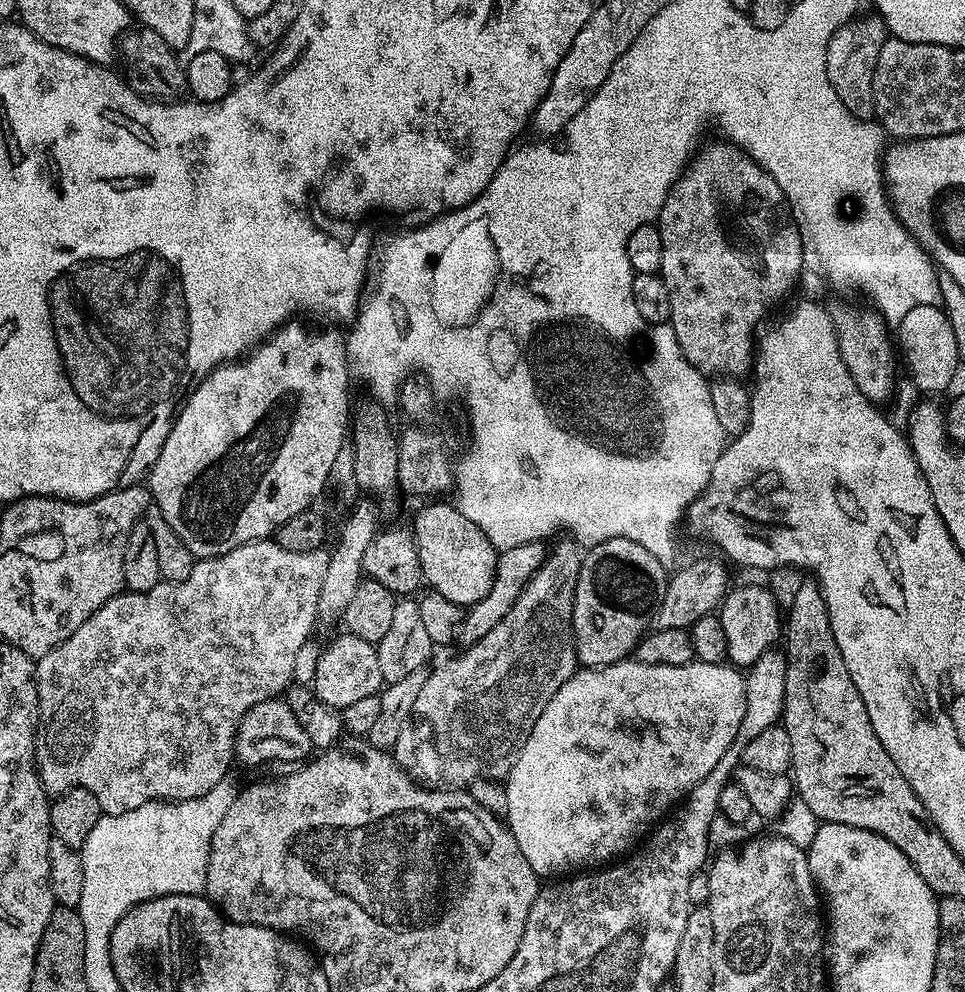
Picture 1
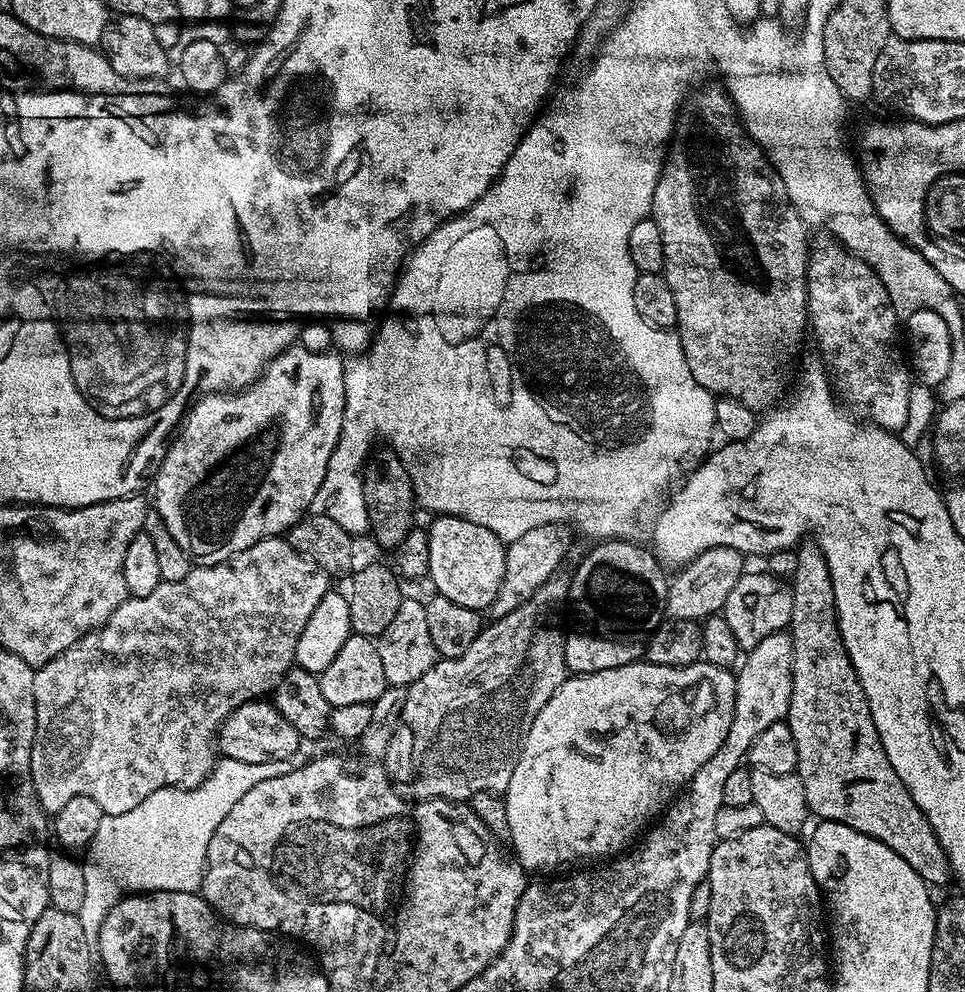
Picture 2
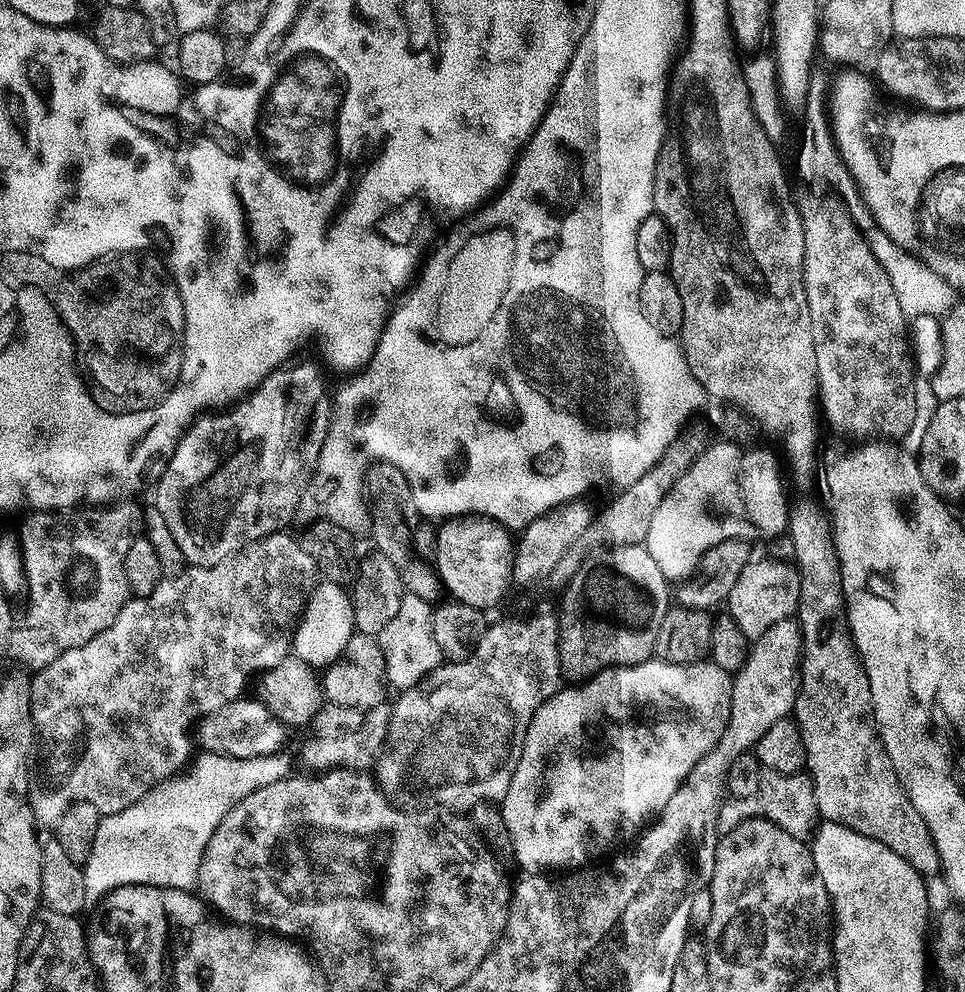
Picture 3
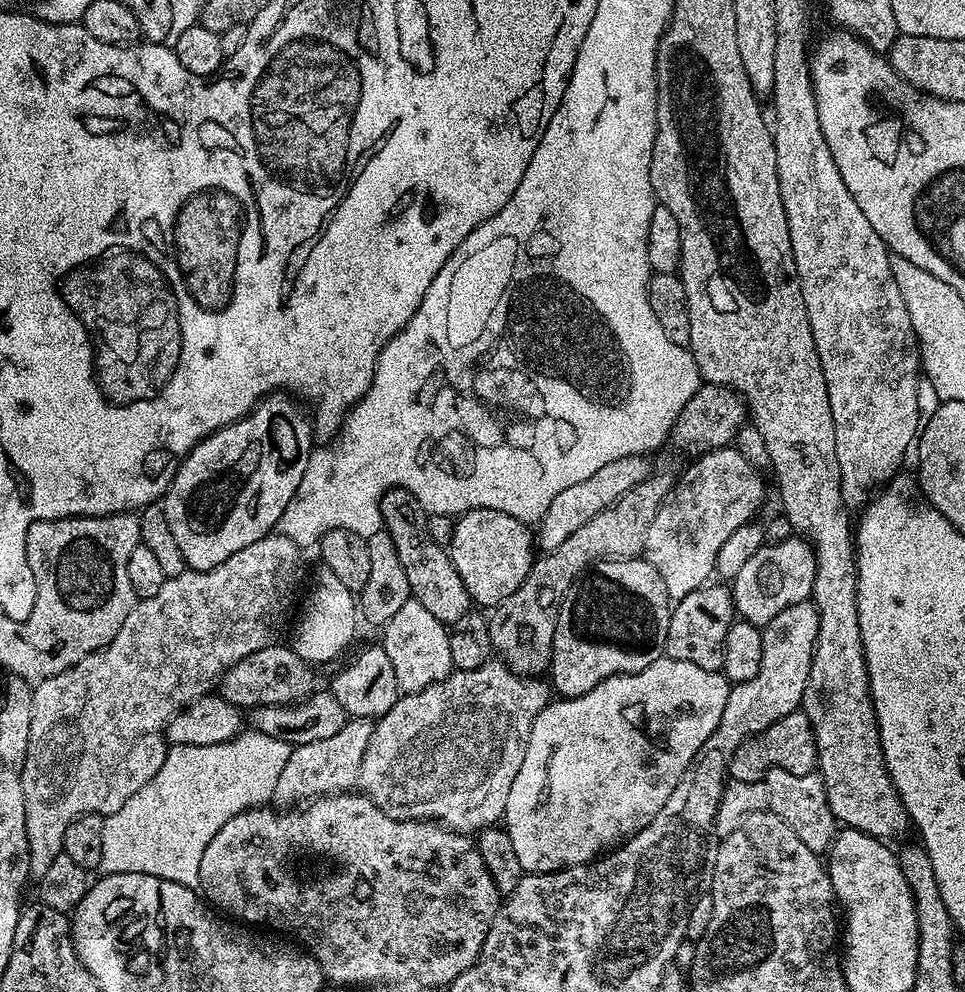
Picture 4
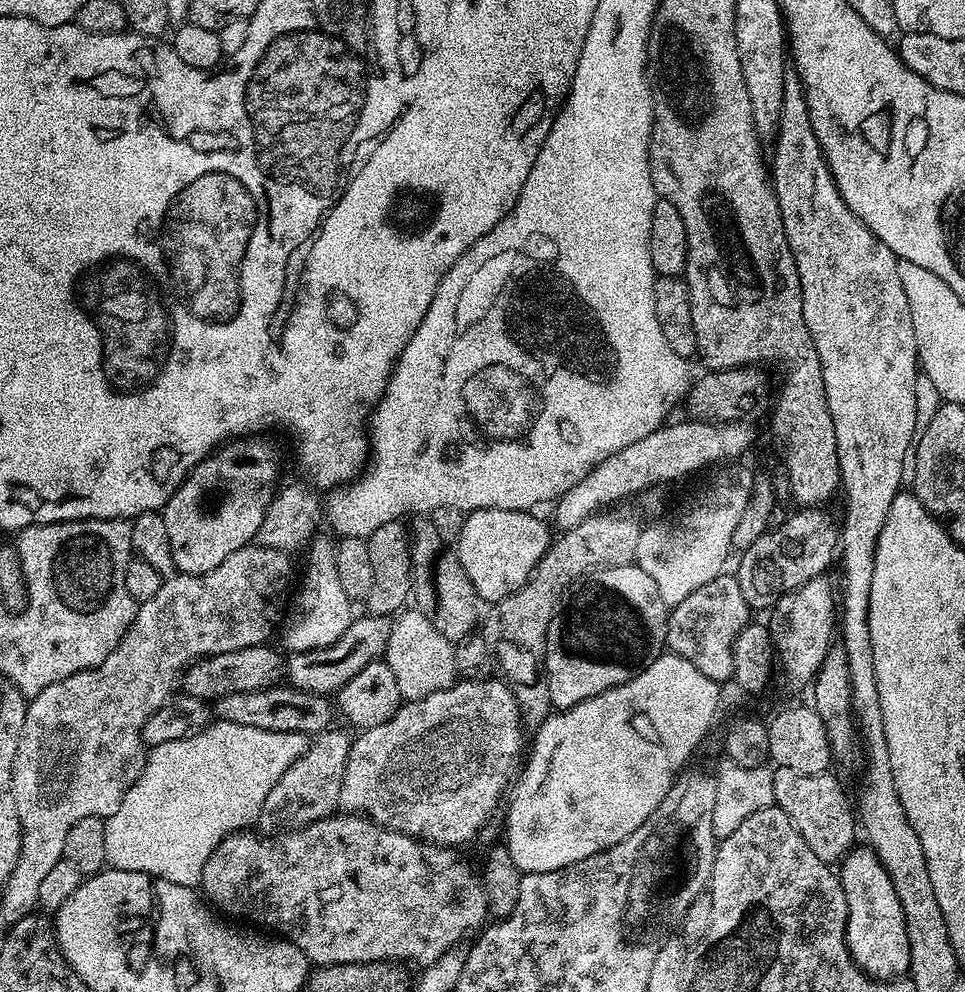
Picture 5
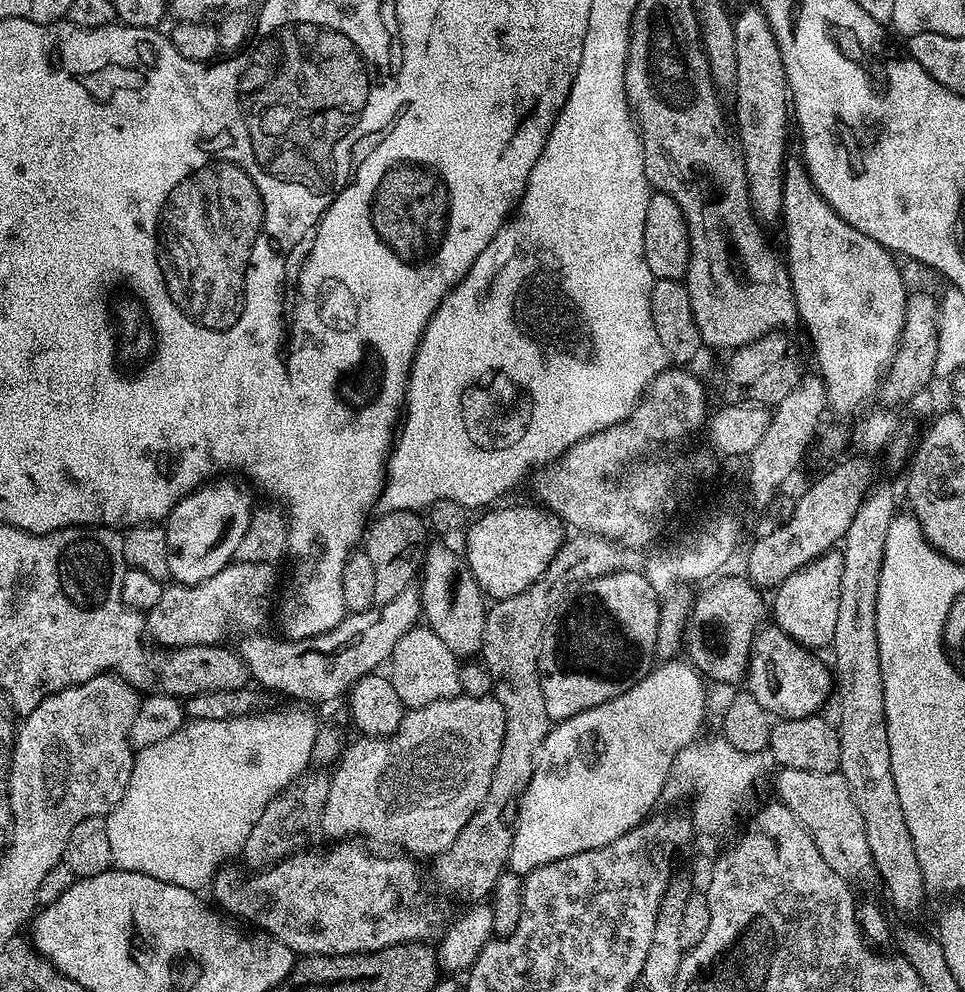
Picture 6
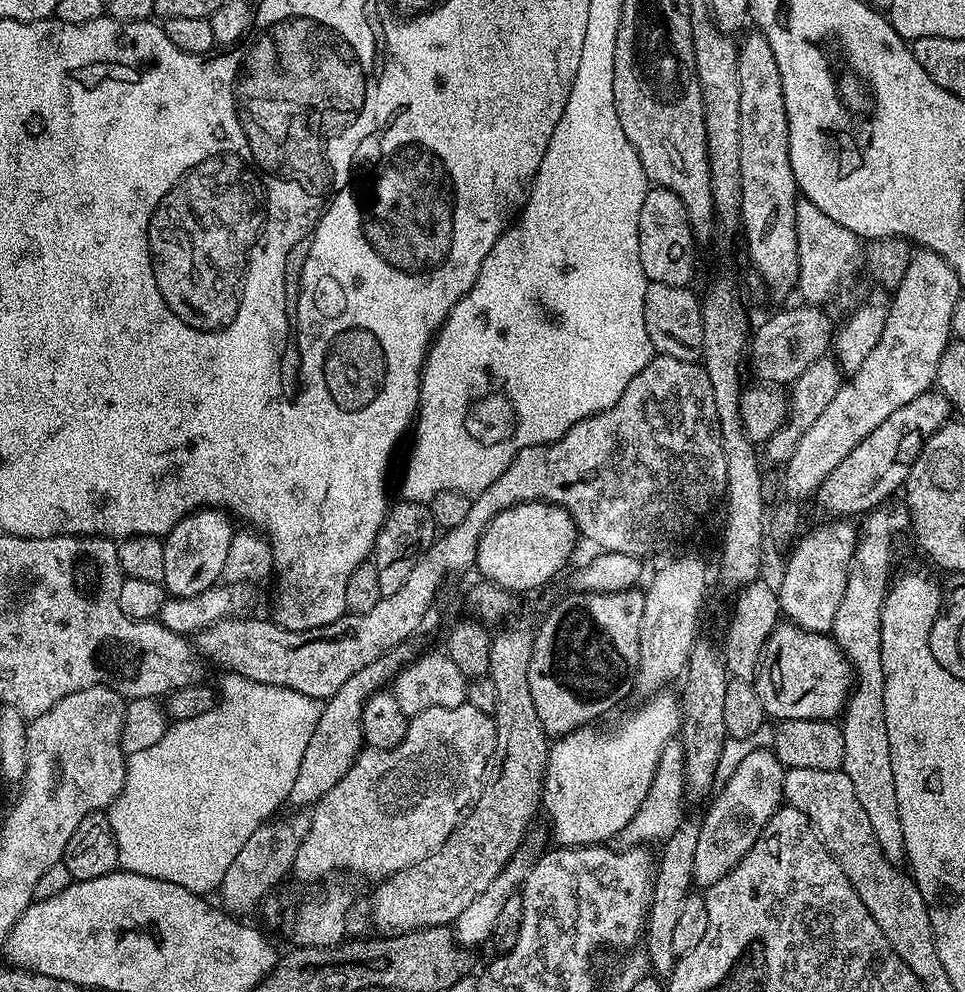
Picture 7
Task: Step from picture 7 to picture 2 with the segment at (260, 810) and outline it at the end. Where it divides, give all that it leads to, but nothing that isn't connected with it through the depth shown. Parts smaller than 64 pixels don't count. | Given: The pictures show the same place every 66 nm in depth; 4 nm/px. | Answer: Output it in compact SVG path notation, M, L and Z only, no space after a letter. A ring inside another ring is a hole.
M220 758L212 765L212 771L200 784L188 787L177 786L154 790L150 798L138 802L134 810L126 810L126 814L104 816L98 825L98 834L94 834L92 844L83 861L86 874L86 898L82 901L82 910L78 914L82 926L90 934L99 933L104 925L104 915L119 900L129 894L151 894L154 892L200 892L200 883L204 881L206 854L210 846L210 838L214 838L214 830L230 810L234 810L237 802L258 782L266 782L266 778L278 778L290 771L289 761L271 760L270 762L238 762Z

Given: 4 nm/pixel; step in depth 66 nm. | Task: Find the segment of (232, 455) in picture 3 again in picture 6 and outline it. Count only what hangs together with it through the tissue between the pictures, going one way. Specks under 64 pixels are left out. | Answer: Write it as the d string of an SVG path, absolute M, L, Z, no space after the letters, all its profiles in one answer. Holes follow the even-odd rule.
M213 478L201 484L183 496L163 521L166 559L170 562L170 574L175 583L201 584L233 563L238 542L242 542L250 526L254 503L253 493L247 487L239 488L232 480L235 479Z

